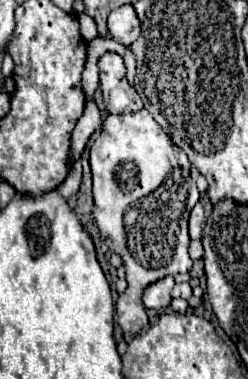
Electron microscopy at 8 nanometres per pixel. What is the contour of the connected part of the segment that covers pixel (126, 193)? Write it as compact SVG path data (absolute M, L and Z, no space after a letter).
M146 110L120 116L110 114L102 124L100 136L90 148L90 166L94 174L92 218L110 252L120 254L122 266L126 270L128 288L116 302L118 324L124 334L138 334L148 326L148 314L142 304L144 290L166 276L190 272L192 268L192 260L188 256L188 216L200 196L196 188L196 178L200 174L190 164L188 156L170 140L170 136L154 122L154 118Z

